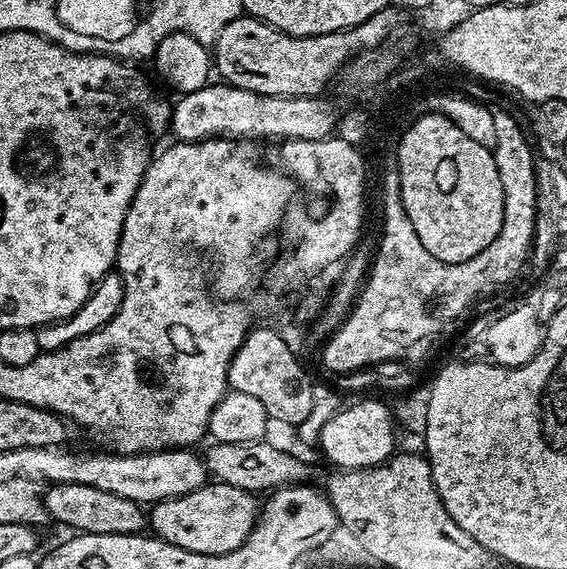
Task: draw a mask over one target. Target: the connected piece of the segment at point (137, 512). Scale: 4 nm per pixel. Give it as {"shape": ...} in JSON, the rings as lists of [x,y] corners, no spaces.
{"shape":[[[54,484],[45,492],[47,511],[53,520],[76,533],[89,536],[138,536],[145,528],[144,505],[84,484]]]}

